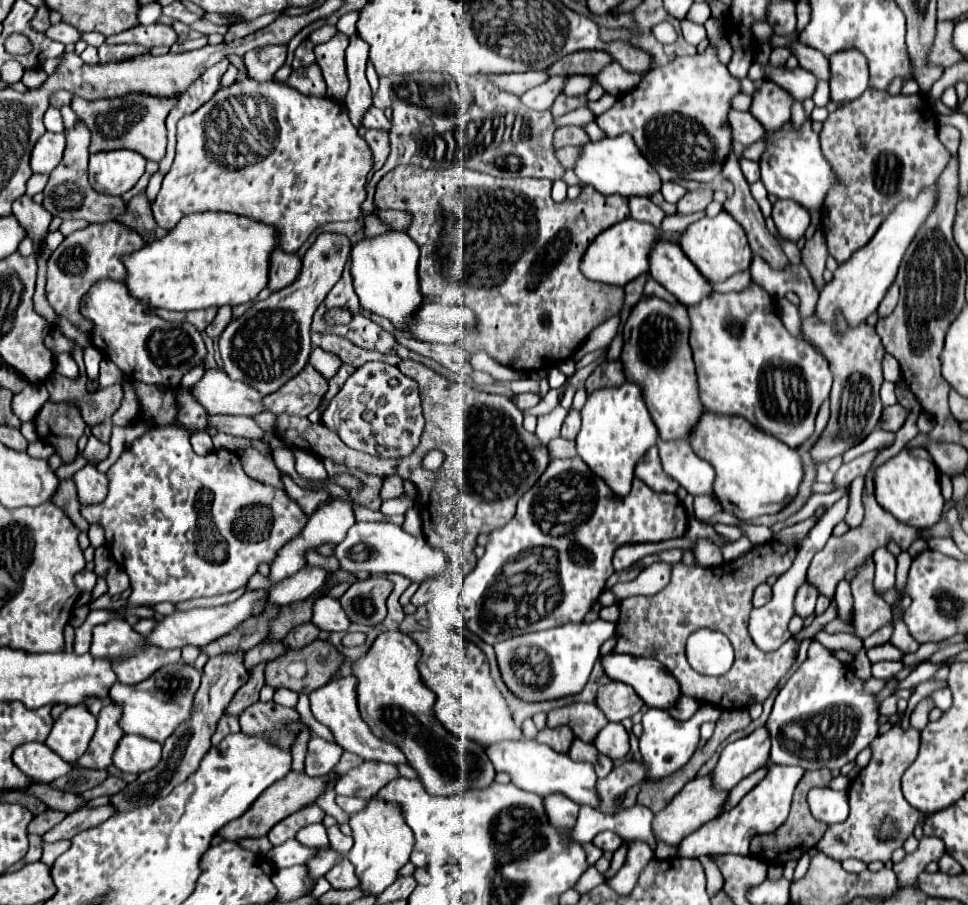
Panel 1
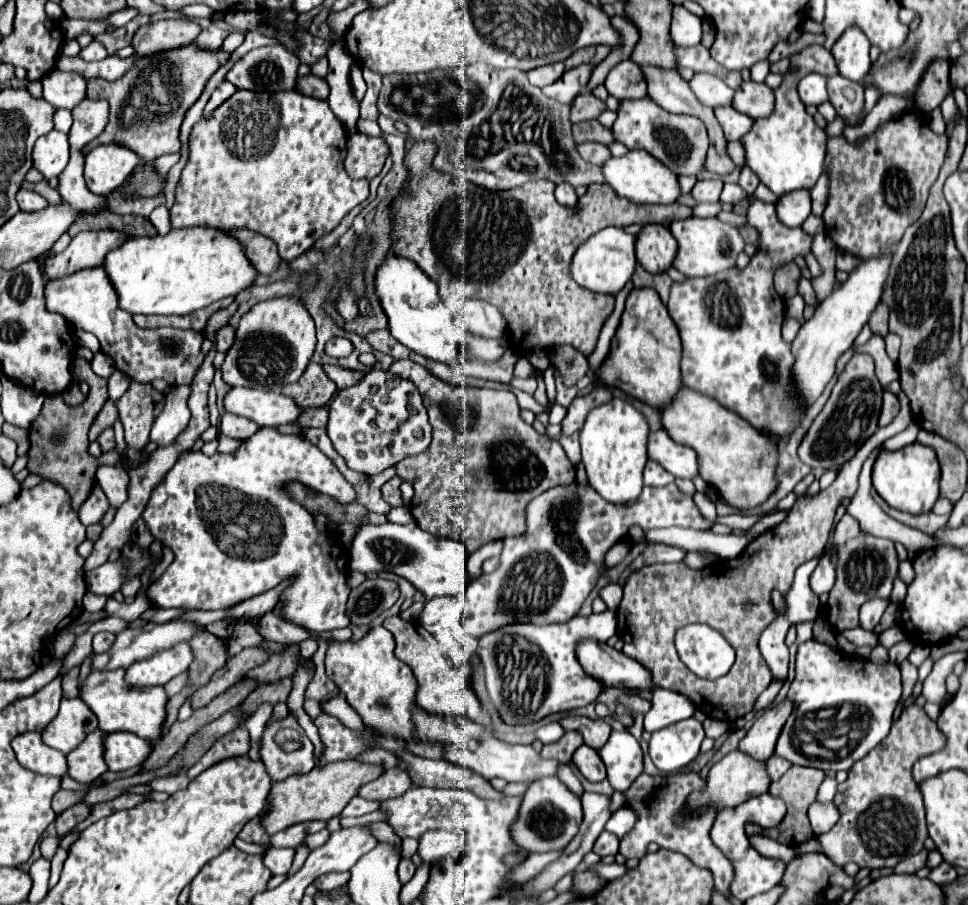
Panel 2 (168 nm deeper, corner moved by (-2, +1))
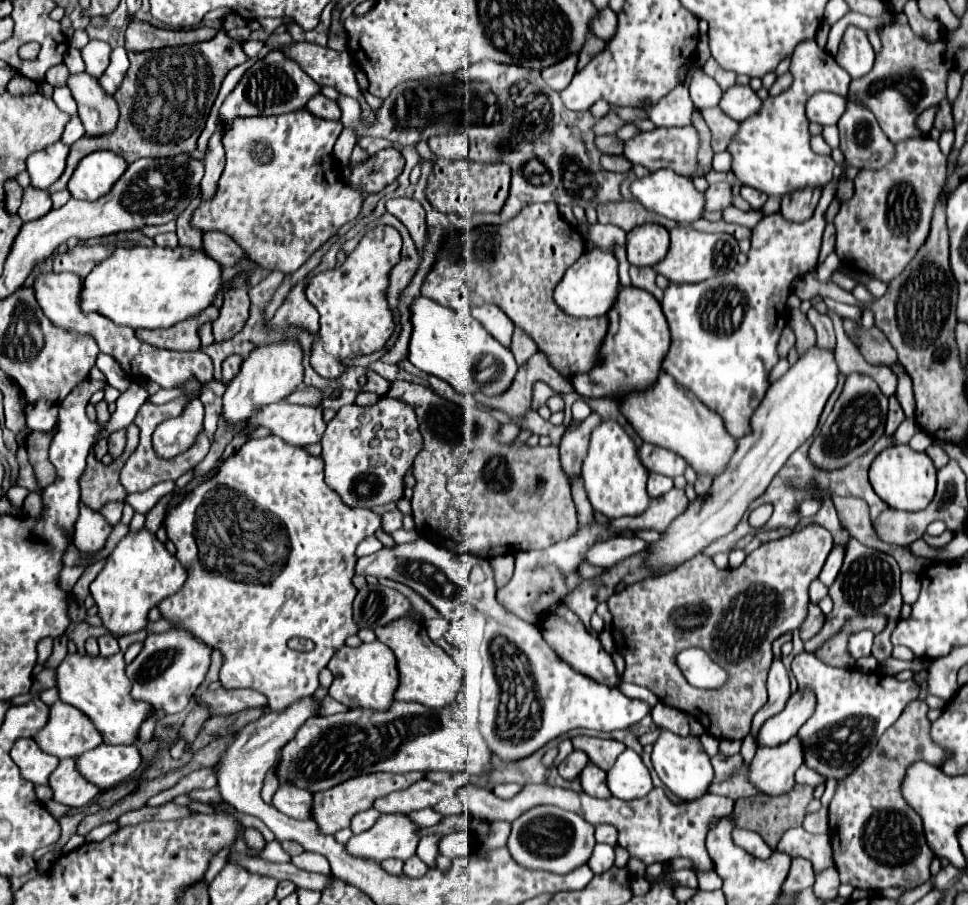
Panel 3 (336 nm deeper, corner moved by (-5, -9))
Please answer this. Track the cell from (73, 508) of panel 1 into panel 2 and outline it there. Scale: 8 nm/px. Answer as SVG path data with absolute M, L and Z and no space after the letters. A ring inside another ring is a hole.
M75 358L73 374L77 374L81 380L85 380L89 384L89 394L79 406L65 404L61 396L47 396L45 398L41 414L37 416L37 420L29 428L31 448L29 448L27 468L31 472L41 474L47 480L61 484L67 490L67 494L71 496L71 508L77 512L79 506L83 504L83 500L87 500L87 494L91 492L91 486L95 482L95 468L99 464L115 466L117 452L115 450L107 452L101 458L93 458L87 452L87 446L89 446L87 432L89 432L89 426L95 420L97 412L101 410L101 406L107 400L107 380L95 376L95 372L91 372L91 362L85 358Z

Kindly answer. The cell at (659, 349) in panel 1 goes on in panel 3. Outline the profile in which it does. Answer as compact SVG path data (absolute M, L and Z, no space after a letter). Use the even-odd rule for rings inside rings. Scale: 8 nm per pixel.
M620 286L618 288L618 302L608 310L606 314L610 318L610 330L606 332L606 338L602 342L602 358L598 358L598 366L586 374L572 374L568 380L576 394L582 398L618 398L622 394L632 390L644 390L658 378L662 370L662 360L666 356L666 350L670 348L670 330L668 322L664 318L664 312L660 308L660 302L646 290L640 290L636 286Z

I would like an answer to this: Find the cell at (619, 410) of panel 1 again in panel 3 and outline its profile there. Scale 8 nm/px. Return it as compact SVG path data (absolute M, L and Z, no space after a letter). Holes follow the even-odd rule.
M614 420L602 422L592 432L590 448L582 466L582 480L592 508L612 520L622 516L638 516L650 502L650 496L646 494L648 470L638 460L638 448L634 442Z

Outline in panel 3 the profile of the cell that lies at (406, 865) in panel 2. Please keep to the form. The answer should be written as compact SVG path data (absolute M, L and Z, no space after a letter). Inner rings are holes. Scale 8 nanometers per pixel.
M418 856L408 858L408 860L404 862L404 874L410 876L410 878L420 878L420 876L424 876L426 872L428 872L428 866L426 866Z

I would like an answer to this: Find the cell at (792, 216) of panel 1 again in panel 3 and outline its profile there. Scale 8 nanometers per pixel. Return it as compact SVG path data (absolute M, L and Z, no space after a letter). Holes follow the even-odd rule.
M810 188L810 190L796 190L794 194L782 196L782 216L792 222L804 222L812 216L818 200L820 200L822 188Z

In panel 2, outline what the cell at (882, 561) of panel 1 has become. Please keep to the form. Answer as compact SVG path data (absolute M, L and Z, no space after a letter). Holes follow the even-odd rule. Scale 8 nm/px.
M879 598L867 600L867 602L861 606L861 614L859 614L859 618L861 618L861 628L873 630L875 624L879 624L879 620L881 620L881 616L883 616L883 612L885 612L887 606L889 606L889 600L879 600Z

